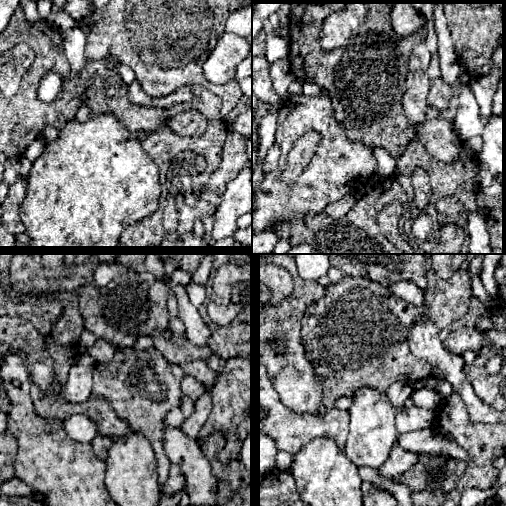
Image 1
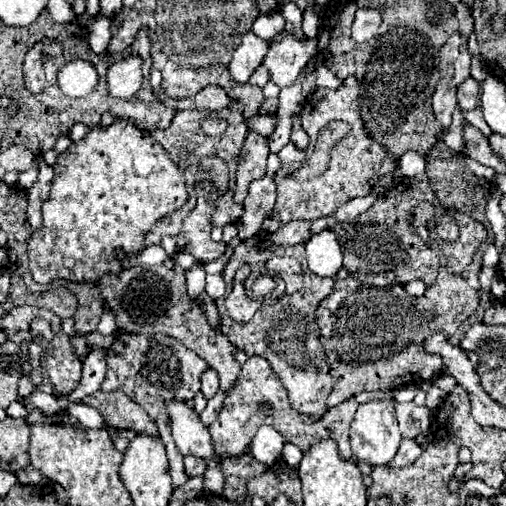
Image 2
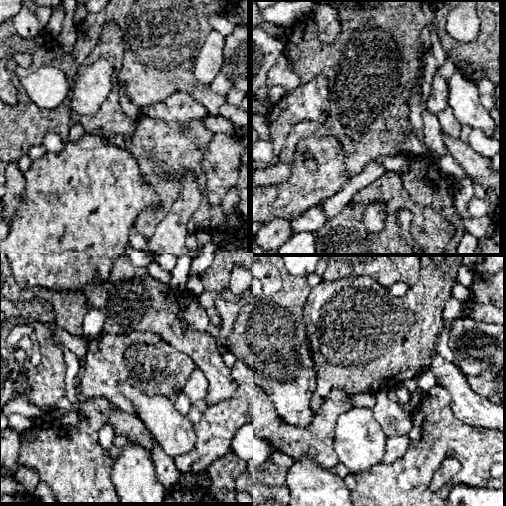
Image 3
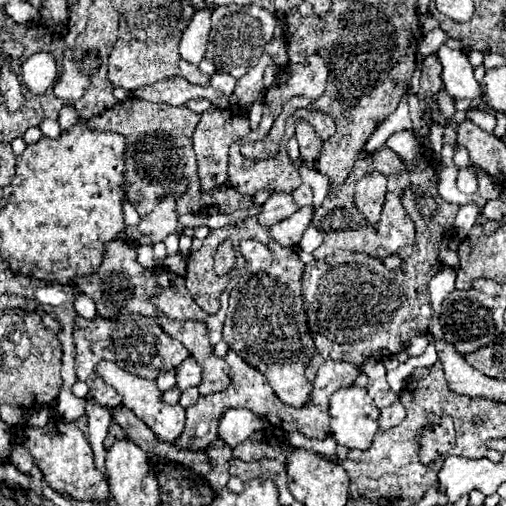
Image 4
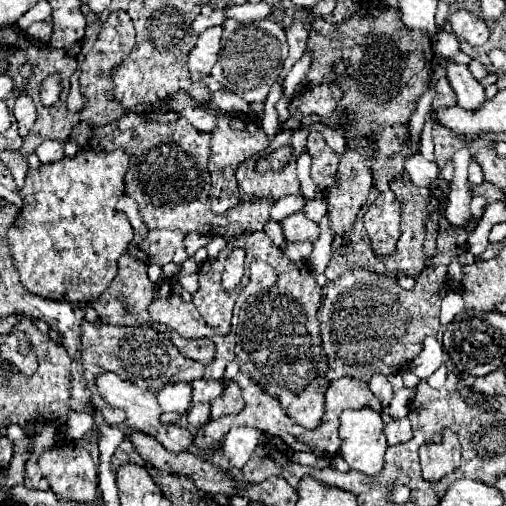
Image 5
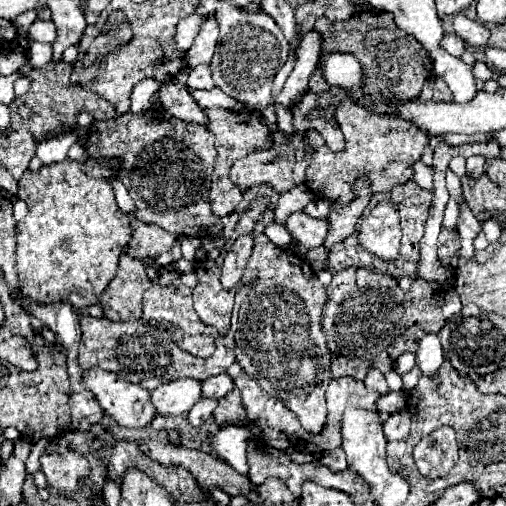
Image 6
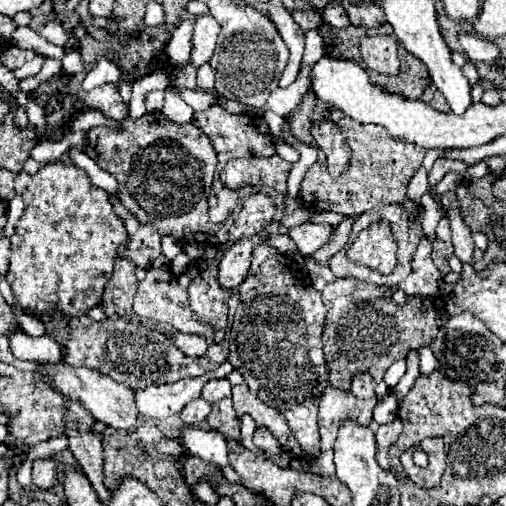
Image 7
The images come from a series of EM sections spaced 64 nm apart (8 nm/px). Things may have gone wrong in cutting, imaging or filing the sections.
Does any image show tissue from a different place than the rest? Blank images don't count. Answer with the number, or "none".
none

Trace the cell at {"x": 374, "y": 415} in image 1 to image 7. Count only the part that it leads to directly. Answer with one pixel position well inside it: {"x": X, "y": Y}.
{"x": 376, "y": 494}

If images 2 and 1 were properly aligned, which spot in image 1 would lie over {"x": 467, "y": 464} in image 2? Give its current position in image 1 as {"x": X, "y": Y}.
{"x": 462, "y": 463}

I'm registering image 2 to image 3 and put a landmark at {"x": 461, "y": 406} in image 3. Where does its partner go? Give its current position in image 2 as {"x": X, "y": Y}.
{"x": 477, "y": 406}

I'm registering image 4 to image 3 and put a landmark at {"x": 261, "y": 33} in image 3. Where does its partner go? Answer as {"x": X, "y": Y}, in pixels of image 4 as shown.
{"x": 253, "y": 11}

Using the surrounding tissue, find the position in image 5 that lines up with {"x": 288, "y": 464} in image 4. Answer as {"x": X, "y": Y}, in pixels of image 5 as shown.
{"x": 296, "y": 484}

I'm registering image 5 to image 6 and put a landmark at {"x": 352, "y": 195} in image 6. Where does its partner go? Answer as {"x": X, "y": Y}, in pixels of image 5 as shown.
{"x": 352, "y": 195}

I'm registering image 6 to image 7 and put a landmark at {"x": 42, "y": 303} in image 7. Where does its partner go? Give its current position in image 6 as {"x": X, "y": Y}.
{"x": 48, "y": 303}

